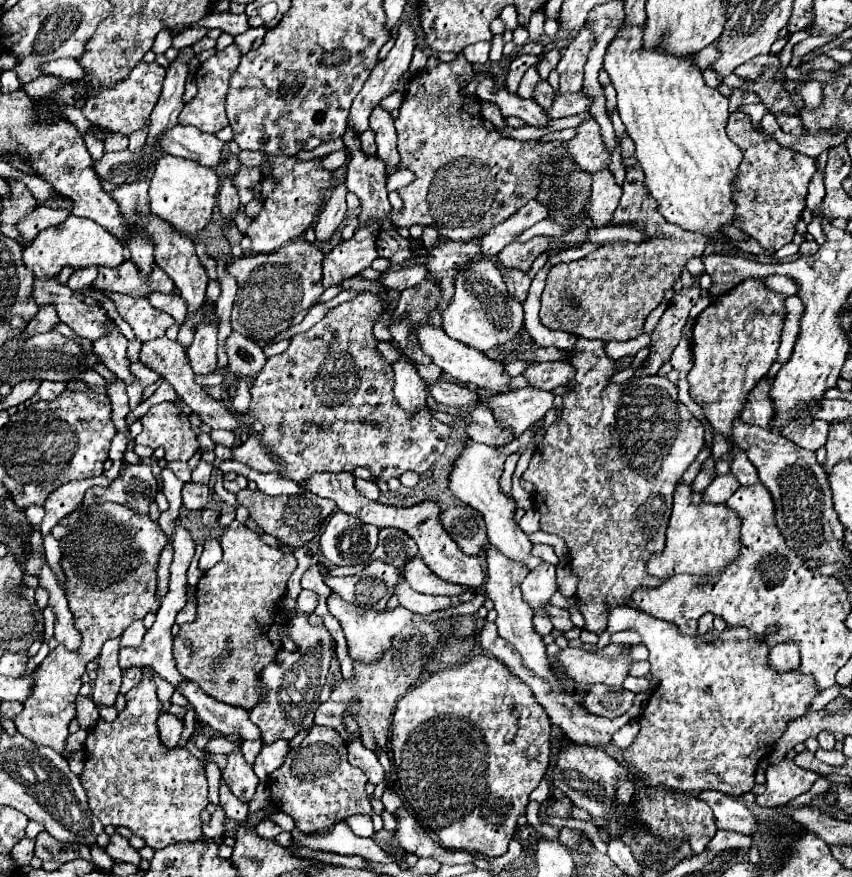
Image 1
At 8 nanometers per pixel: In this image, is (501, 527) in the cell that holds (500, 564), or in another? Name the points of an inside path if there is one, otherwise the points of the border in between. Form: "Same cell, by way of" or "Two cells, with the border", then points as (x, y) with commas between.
Two cells, with the border (487, 540), (490, 540), (494, 547), (499, 548), (504, 555), (524, 563), (529, 570)

